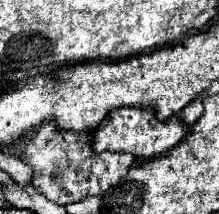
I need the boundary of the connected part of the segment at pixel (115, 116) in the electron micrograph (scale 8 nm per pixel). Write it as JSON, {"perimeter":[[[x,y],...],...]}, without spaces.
{"perimeter":[[[118,109],[118,111],[112,111],[96,129],[94,141],[92,141],[92,151],[94,151],[94,155],[112,151],[112,153],[130,153],[136,159],[154,159],[154,157],[160,157],[162,153],[166,153],[178,141],[182,141],[182,137],[186,133],[188,133],[188,129],[176,117],[170,117],[168,121],[156,121],[152,111]]]}

